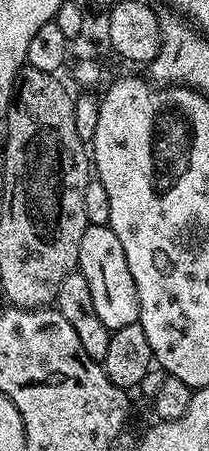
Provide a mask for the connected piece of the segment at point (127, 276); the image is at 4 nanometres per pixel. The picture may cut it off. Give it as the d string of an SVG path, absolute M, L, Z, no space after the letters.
M90 223L83 231L83 239L79 242L77 269L83 279L87 279L91 300L95 303L95 315L103 319L110 331L138 324L141 312L135 279L131 279L131 267L127 267L123 243L119 243L119 235L115 235L115 231L108 224Z

